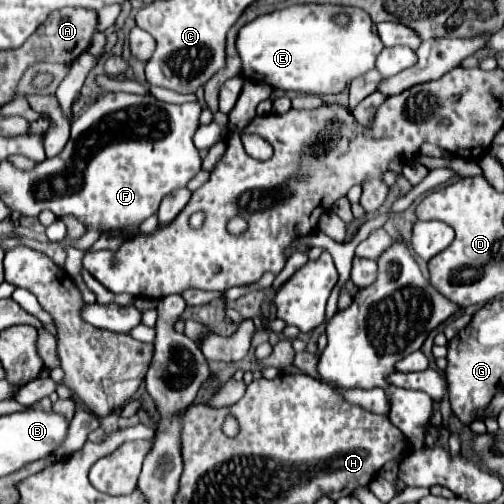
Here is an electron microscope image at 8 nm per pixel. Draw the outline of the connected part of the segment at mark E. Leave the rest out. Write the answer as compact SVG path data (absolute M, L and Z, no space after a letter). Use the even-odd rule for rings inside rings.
M293 5L283 9L281 13L271 13L267 17L257 17L257 21L245 25L237 37L237 51L243 61L243 77L249 81L265 83L273 89L295 91L295 93L315 93L315 95L329 95L341 93L349 81L355 77L375 69L377 55L383 51L383 43L373 31L373 21L365 15L363 9L357 7L339 7L339 5ZM335 15L347 15L347 25L337 25L333 21Z

